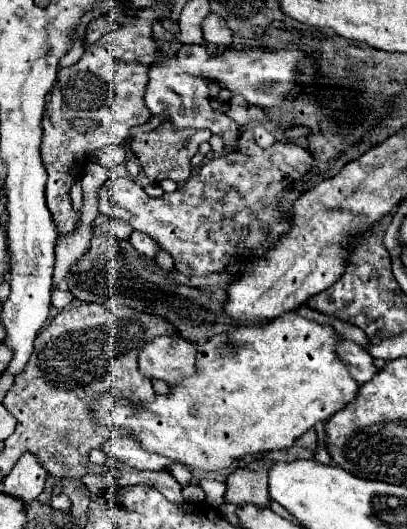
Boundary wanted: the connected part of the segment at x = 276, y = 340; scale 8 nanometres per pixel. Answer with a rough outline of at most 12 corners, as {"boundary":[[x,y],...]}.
{"boundary":[[297,312],[197,346],[197,374],[95,420],[199,470],[289,448],[357,398]]}

